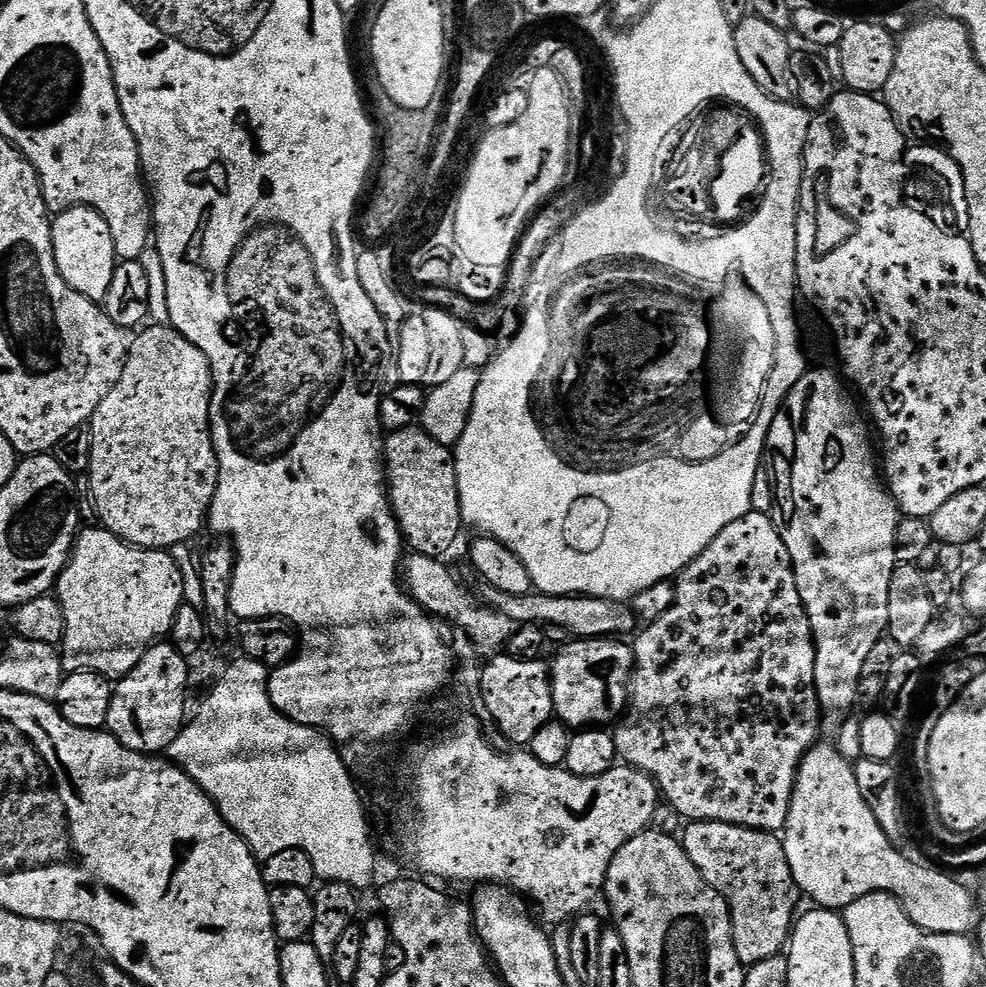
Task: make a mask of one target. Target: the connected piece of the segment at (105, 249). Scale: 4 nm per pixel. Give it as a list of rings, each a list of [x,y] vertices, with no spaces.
[[[67,208],[52,220],[52,253],[62,278],[78,294],[103,302],[118,263],[114,238],[102,214],[93,208]]]

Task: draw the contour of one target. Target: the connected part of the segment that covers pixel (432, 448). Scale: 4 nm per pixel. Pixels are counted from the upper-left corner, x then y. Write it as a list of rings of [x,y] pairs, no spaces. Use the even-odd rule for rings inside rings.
[[[413,426],[387,433],[382,444],[382,463],[386,473],[386,491],[392,512],[400,527],[401,537],[413,552],[421,552],[437,558],[447,557],[447,552],[456,544],[462,529],[460,514],[460,483],[456,477],[456,457],[446,444],[434,442],[423,427]]]

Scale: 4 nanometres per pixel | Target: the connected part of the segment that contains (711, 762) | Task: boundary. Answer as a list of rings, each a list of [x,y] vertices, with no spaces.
[[[751,511],[730,522],[730,526],[723,528],[714,542],[710,542],[710,546],[706,546],[706,550],[702,550],[702,554],[694,558],[694,562],[680,571],[679,576],[675,577],[674,585],[676,593],[673,604],[657,620],[647,621],[635,637],[636,666],[632,670],[630,681],[630,703],[614,728],[616,755],[627,767],[637,768],[639,772],[651,776],[666,804],[678,815],[685,816],[685,821],[717,820],[723,824],[736,824],[739,828],[783,833],[784,823],[790,814],[796,771],[800,768],[802,758],[817,743],[819,736],[816,735],[821,735],[822,713],[814,682],[816,639],[812,637],[805,593],[792,569],[790,550],[786,550],[786,542],[782,542],[777,521],[771,515]]]

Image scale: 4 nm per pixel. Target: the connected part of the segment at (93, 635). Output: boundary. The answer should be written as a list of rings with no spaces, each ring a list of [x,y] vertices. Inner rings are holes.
[[[103,526],[85,527],[72,541],[72,552],[56,579],[54,595],[64,615],[63,671],[96,672],[112,682],[128,676],[148,649],[171,633],[174,614],[185,603],[182,574],[168,550],[127,544]]]

